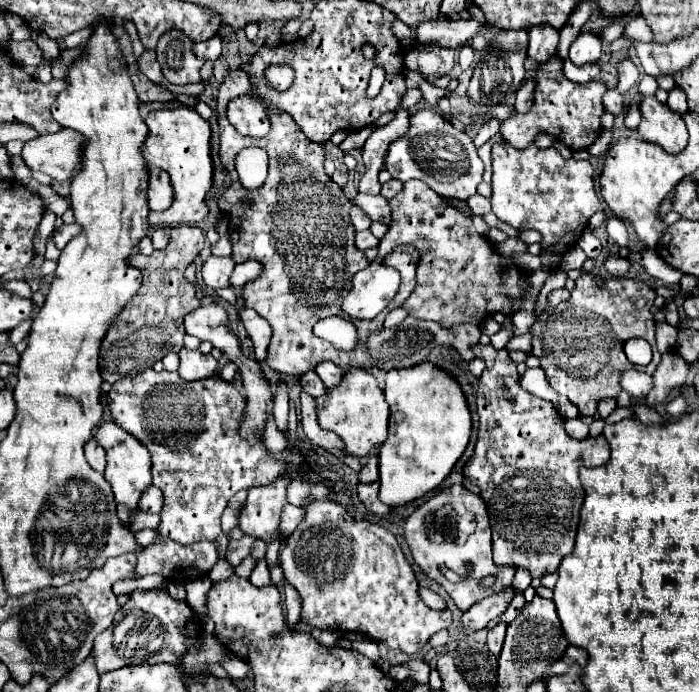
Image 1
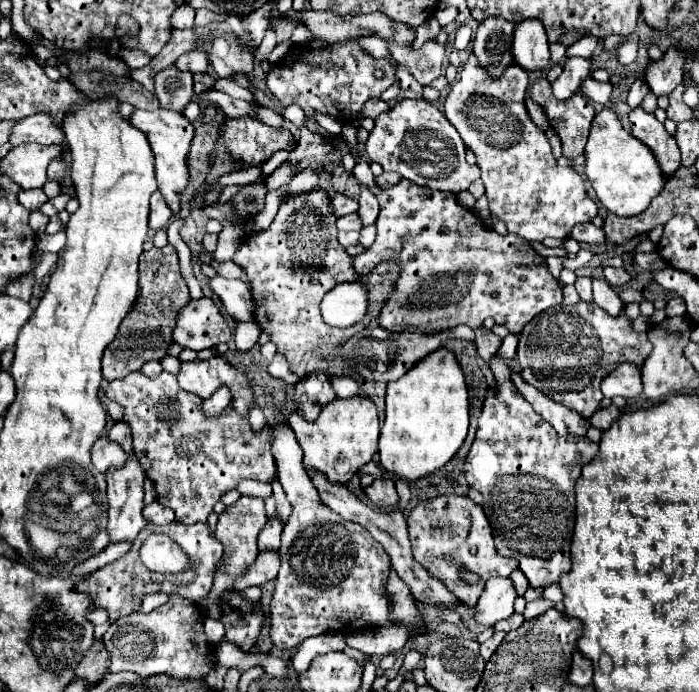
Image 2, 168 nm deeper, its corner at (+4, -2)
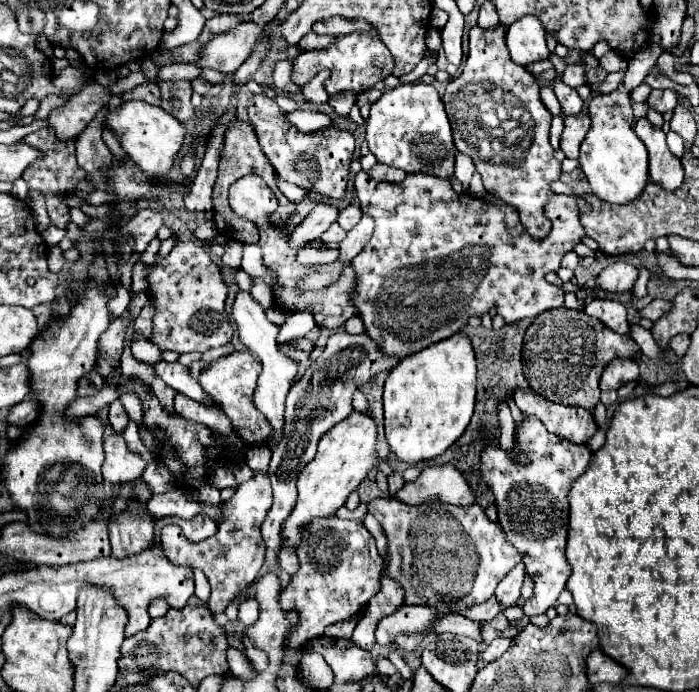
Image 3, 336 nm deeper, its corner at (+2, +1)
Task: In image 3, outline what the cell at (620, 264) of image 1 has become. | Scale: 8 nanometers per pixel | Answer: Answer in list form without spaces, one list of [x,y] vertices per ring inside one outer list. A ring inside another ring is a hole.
[[[615,262],[599,272],[597,276],[597,288],[605,296],[619,296],[619,294],[631,294],[635,280],[639,276],[639,270],[627,262]]]

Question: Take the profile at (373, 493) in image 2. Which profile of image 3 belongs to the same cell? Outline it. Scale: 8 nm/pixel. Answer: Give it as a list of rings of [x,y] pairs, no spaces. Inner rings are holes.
[[[451,464],[425,468],[421,476],[415,482],[407,482],[395,498],[413,506],[425,504],[427,500],[443,500],[455,506],[471,506],[477,502],[465,476]]]

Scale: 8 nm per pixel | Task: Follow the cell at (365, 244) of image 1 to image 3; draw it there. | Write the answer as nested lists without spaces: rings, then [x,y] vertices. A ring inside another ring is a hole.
[[[335,222],[335,224],[331,224],[331,228],[327,230],[327,232],[323,232],[323,236],[321,236],[321,240],[325,242],[325,244],[331,244],[331,242],[341,242],[343,240],[343,236],[345,236],[347,232]]]

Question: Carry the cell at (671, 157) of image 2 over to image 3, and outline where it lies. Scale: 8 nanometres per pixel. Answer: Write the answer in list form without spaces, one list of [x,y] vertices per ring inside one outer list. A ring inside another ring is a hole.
[[[641,118],[635,124],[635,134],[641,138],[649,152],[649,180],[667,192],[675,192],[683,184],[683,166],[679,158],[669,152],[665,132],[651,126],[647,118]]]

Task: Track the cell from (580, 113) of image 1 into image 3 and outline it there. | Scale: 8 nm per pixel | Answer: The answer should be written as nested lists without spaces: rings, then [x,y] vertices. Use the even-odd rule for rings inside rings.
[[[577,114],[577,116],[565,116],[565,130],[561,134],[561,150],[565,152],[567,158],[577,160],[579,158],[579,144],[585,138],[589,130],[589,116],[587,114]]]

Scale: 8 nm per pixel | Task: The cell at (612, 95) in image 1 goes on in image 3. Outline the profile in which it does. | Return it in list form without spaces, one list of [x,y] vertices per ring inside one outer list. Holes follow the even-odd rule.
[[[571,64],[563,70],[561,74],[561,80],[571,86],[571,88],[577,88],[577,86],[583,86],[585,84],[585,70],[581,64]]]

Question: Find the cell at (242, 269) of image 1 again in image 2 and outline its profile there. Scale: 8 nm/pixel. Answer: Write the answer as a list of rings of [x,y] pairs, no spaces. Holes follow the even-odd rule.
[[[233,261],[217,263],[215,269],[219,271],[219,275],[223,275],[223,277],[227,277],[227,279],[239,279],[239,277],[243,277],[243,269],[241,269],[237,263],[233,263]]]

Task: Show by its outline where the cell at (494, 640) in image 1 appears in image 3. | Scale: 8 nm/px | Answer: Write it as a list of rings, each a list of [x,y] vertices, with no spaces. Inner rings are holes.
[[[495,638],[483,652],[483,662],[493,662],[497,660],[507,648],[511,646],[511,640],[509,638]]]

